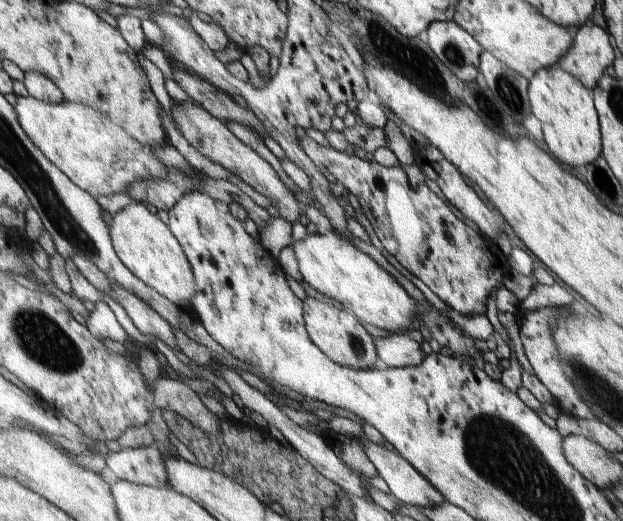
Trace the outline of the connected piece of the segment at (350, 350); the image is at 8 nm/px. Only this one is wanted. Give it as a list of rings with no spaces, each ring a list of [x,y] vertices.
[[[305,297],[303,299],[303,321],[309,339],[327,355],[333,363],[351,367],[351,369],[375,369],[379,367],[379,357],[375,351],[375,339],[367,335],[367,331],[361,327],[361,321],[347,313],[345,309],[337,309],[333,305],[327,305],[323,301]]]

